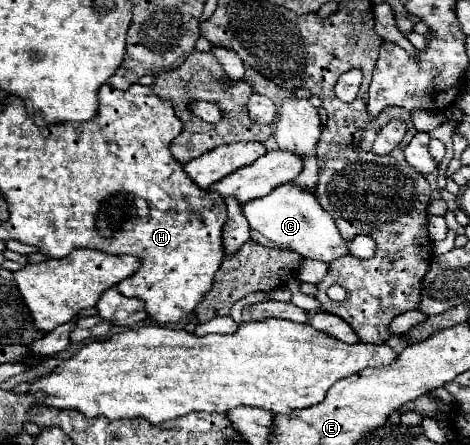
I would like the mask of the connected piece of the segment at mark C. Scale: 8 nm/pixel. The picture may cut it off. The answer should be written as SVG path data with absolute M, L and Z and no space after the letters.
M282 184L270 194L244 204L242 210L250 224L250 240L260 246L290 248L304 258L322 262L332 262L346 254L356 258L372 258L376 254L376 242L372 236L356 236L354 240L344 240L330 214L318 204L316 196L294 184Z

